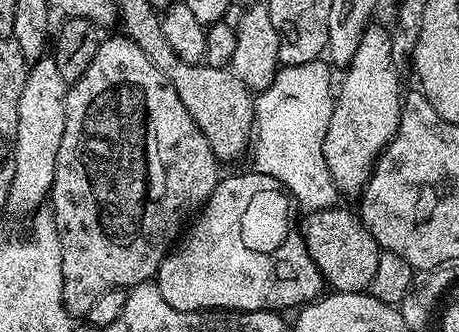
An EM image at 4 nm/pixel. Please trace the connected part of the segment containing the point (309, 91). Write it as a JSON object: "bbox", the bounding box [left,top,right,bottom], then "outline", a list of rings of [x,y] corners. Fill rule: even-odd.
{"bbox":[251,58,339,212],"outline":[[[324,58],[311,61],[307,65],[281,67],[271,81],[271,85],[256,96],[253,104],[253,121],[255,124],[255,142],[251,147],[252,166],[264,175],[275,177],[285,190],[299,204],[305,206],[306,212],[325,210],[338,202],[339,192],[331,173],[327,169],[327,161],[323,157],[323,137],[327,133],[327,125],[331,121],[335,87],[329,84],[331,67]]]}

